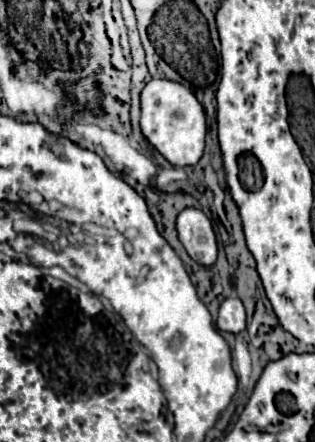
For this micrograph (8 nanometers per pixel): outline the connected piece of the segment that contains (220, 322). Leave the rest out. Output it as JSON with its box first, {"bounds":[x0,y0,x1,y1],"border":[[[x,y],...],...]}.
{"bounds":[216,297,246,333],"border":[[[228,297],[219,307],[216,328],[220,331],[240,333],[246,327],[246,311],[238,297]]]}

